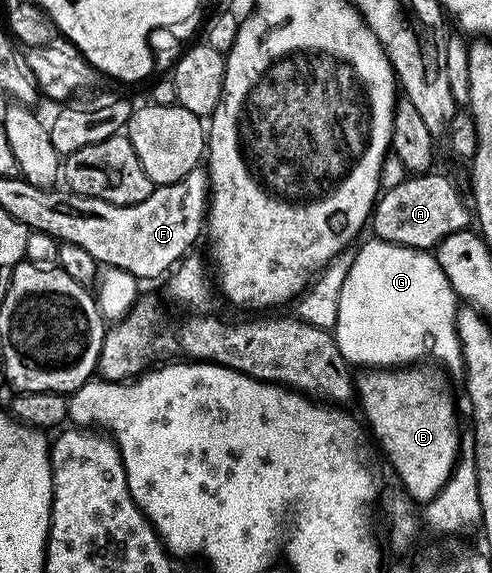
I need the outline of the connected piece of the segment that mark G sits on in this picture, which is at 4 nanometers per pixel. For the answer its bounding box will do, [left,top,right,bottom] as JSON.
[333,240,463,371]

